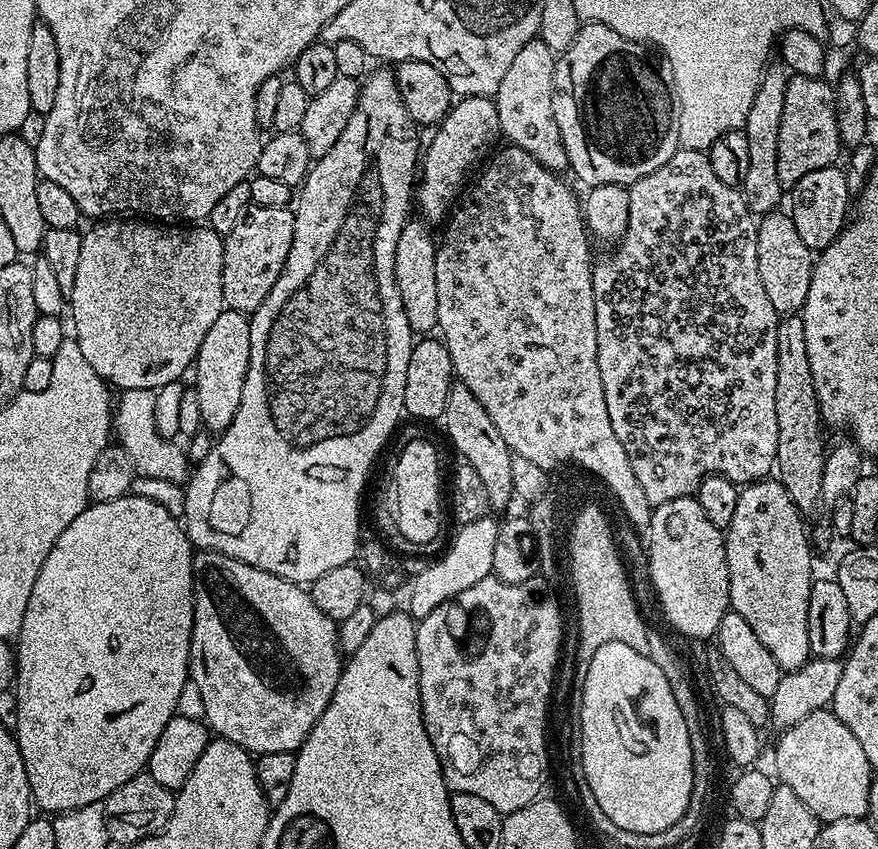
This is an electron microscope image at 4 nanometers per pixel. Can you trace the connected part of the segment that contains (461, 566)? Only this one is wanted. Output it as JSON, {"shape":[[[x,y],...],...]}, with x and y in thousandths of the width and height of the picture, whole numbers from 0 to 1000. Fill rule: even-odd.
{"shape":[[[552,605],[547,612],[535,615],[518,623],[519,633],[515,642],[506,650],[502,660],[487,664],[474,678],[469,694],[465,697],[465,713],[462,720],[470,730],[477,733],[490,723],[503,709],[526,700],[526,695],[535,695],[540,686],[549,686],[549,681],[560,677],[560,663],[563,662],[563,634],[567,634],[568,616],[559,607]]]}

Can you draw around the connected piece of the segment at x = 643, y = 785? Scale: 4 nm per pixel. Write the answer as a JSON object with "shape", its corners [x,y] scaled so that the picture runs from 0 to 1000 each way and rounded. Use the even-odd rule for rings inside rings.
{"shape":[[[690,756],[681,762],[675,774],[670,780],[667,799],[662,808],[662,839],[661,839],[662,876],[663,890],[662,900],[669,906],[672,931],[681,931],[683,947],[690,948],[690,955],[702,963],[704,968],[710,968],[712,974],[724,975],[730,981],[738,978],[757,976],[768,973],[784,956],[784,946],[788,939],[788,925],[794,922],[795,915],[793,906],[788,902],[788,880],[786,879],[786,860],[781,860],[781,846],[777,846],[777,836],[772,836],[772,826],[768,822],[768,816],[763,813],[763,806],[754,789],[746,783],[744,774],[739,770],[727,770],[719,761],[713,761],[710,756]]]}

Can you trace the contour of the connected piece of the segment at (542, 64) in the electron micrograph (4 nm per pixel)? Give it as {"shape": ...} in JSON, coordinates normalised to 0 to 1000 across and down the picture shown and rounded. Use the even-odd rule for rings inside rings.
{"shape":[[[614,45],[599,49],[595,59],[576,82],[572,98],[564,111],[565,128],[569,153],[580,171],[599,177],[617,196],[634,205],[648,201],[645,172],[640,172],[640,158],[636,144],[631,144],[631,87],[633,86],[634,62],[622,54]]]}

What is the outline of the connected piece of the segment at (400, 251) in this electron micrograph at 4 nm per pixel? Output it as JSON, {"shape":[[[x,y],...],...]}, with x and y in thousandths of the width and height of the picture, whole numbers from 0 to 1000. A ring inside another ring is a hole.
{"shape":[[[466,257],[460,260],[458,276],[453,276],[453,290],[449,293],[449,327],[453,337],[453,346],[462,365],[462,379],[469,385],[470,392],[487,393],[497,386],[499,379],[499,327],[494,327],[494,309],[497,307],[498,284],[492,283],[489,265],[478,257]]]}

